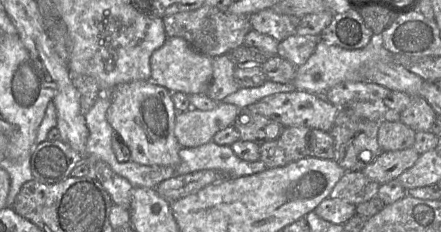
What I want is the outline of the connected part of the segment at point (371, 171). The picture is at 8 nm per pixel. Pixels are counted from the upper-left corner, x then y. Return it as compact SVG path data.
M414 147L396 151L382 151L381 154L362 172L379 184L397 179L404 171L411 168L419 157Z

